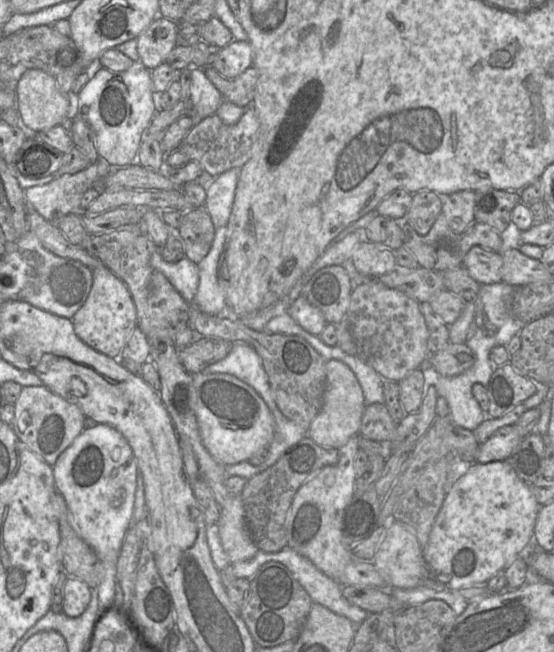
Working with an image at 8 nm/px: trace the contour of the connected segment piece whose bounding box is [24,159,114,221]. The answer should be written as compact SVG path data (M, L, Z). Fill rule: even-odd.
M98 159L82 171L63 174L47 184L26 189L24 197L48 221L56 221L67 214L81 215L83 194L113 170L105 160Z

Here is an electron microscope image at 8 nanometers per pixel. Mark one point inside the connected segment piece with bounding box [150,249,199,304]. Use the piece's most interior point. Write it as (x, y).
(183, 275)

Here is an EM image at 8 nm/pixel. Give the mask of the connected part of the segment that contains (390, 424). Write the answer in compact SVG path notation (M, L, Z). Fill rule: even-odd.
M384 403L365 406L359 434L374 441L392 441L396 434L396 424Z

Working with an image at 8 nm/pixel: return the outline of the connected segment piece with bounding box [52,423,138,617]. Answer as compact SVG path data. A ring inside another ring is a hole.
M99 423L94 427L84 428L72 444L60 454L52 468L56 488L66 501L77 534L95 551L104 567L104 576L97 590L99 617L105 616L115 608L117 562L126 532L132 525L137 487L137 458L128 441L115 427Z

